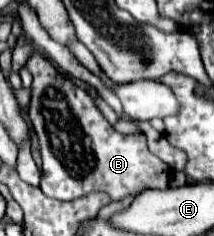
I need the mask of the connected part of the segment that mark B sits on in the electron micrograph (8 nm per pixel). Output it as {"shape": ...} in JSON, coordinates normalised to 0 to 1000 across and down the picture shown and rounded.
{"shape":[[[159,229],[121,288],[159,322],[140,517],[187,593],[196,771],[215,831],[262,847],[355,847],[421,814],[495,814],[523,847],[570,847],[692,797],[766,805],[794,780],[794,703],[692,636],[673,568],[561,568],[477,492],[430,407],[271,305],[196,229]]]}

